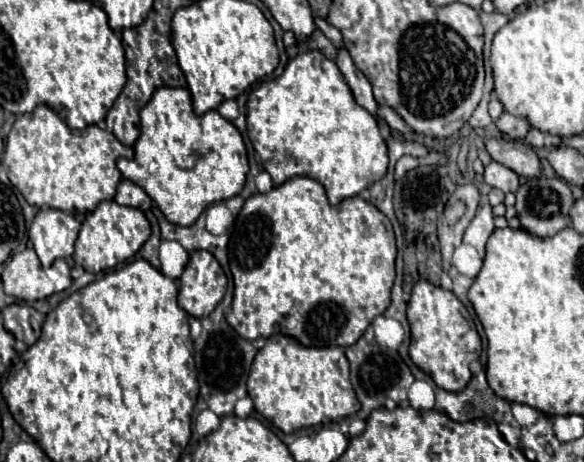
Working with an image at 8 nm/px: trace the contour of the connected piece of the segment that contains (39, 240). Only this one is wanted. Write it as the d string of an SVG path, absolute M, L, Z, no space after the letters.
M40 209L28 231L30 241L44 267L50 267L58 257L70 257L74 253L74 241L78 237L80 223L72 213L60 209Z

